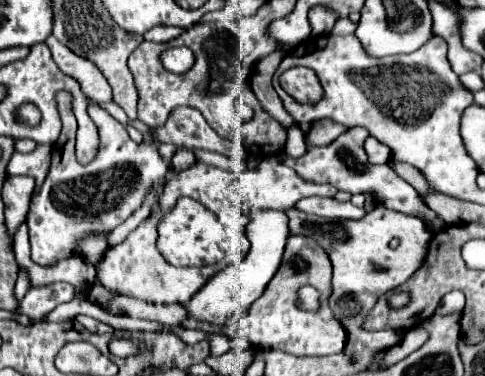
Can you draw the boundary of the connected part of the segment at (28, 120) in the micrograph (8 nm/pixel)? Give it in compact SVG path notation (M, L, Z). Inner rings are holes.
M22 105L18 117L24 125L38 125L40 123L40 111L34 105Z

